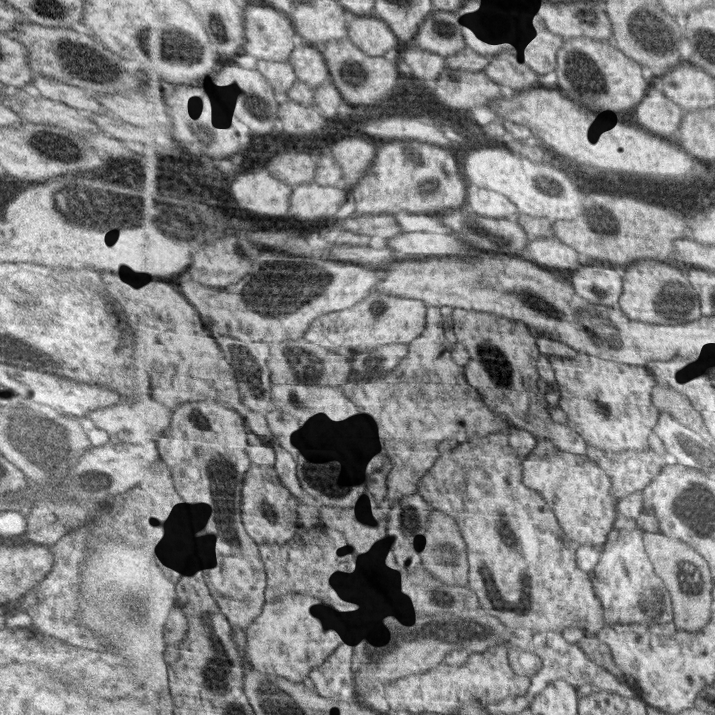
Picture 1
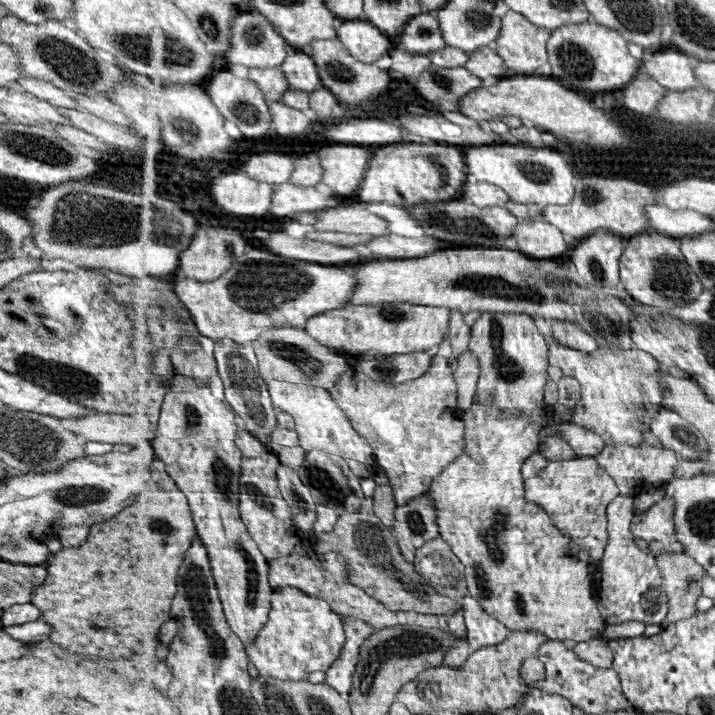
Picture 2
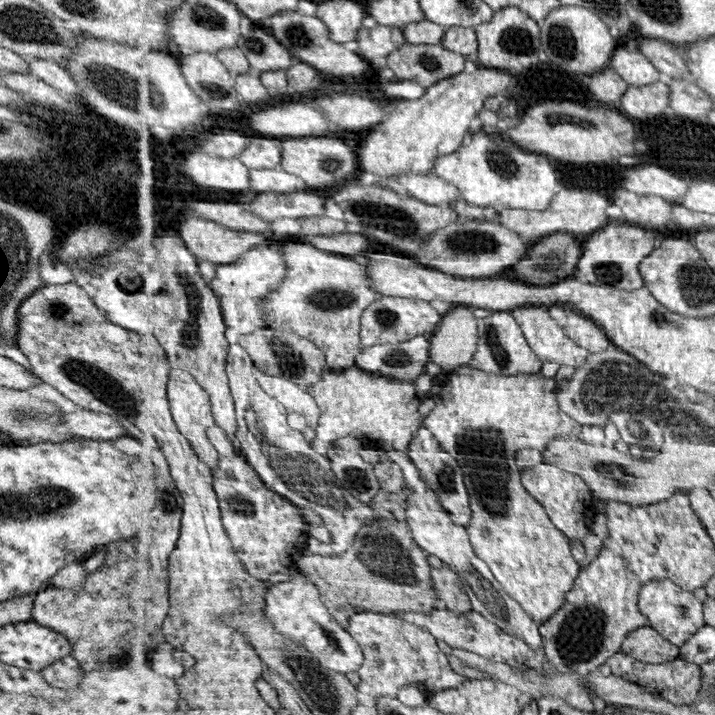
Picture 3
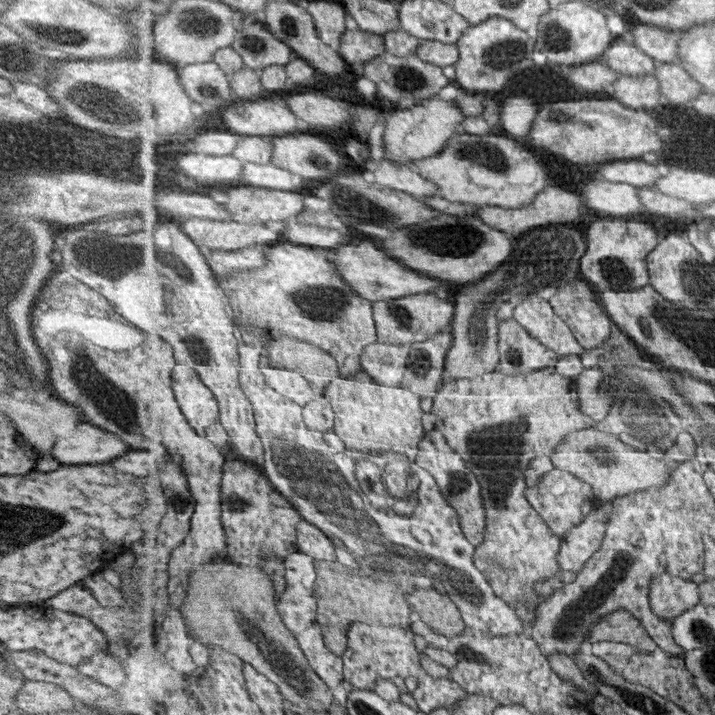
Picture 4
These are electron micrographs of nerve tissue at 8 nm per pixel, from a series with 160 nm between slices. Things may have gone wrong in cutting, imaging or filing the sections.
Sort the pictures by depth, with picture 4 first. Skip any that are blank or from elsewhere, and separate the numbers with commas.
4, 3, 2, 1

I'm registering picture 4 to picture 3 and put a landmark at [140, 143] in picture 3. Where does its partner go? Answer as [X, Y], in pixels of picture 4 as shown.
[143, 152]

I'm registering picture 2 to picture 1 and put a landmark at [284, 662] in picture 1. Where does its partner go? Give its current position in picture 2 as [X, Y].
[283, 656]

